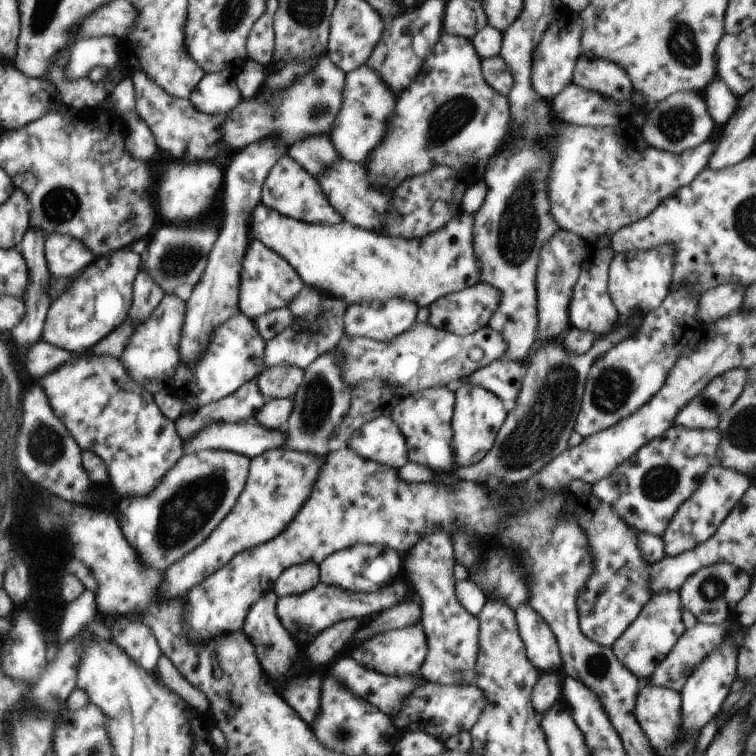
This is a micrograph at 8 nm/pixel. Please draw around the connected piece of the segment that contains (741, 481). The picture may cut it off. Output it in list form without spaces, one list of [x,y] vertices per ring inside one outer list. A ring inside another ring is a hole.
[[[720,465],[710,466],[706,470],[706,476],[702,478],[702,484],[698,486],[698,490],[690,495],[690,500],[681,504],[678,512],[674,514],[672,522],[664,531],[664,536],[661,536],[666,557],[675,557],[682,552],[692,550],[704,542],[706,538],[710,538],[716,532],[718,524],[721,525],[722,520],[730,514],[732,508],[742,500],[748,486],[750,486],[750,480],[744,474],[738,474],[736,470],[728,470],[728,468]]]

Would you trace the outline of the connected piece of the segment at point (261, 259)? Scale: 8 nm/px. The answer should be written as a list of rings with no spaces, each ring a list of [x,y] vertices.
[[[251,239],[240,273],[240,312],[253,319],[268,311],[290,306],[290,302],[294,302],[294,298],[302,292],[304,285],[296,269],[290,266],[285,258],[270,250],[258,239]]]

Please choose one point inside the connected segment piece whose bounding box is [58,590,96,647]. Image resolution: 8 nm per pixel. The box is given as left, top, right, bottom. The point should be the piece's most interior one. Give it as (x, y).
(78, 614)

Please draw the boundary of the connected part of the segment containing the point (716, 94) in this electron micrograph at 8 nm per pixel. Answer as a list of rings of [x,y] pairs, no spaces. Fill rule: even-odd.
[[[722,79],[710,82],[710,86],[704,88],[703,96],[704,100],[706,100],[710,116],[720,126],[728,122],[728,118],[732,116],[732,112],[738,106],[736,96],[728,90],[728,86],[724,84]]]

